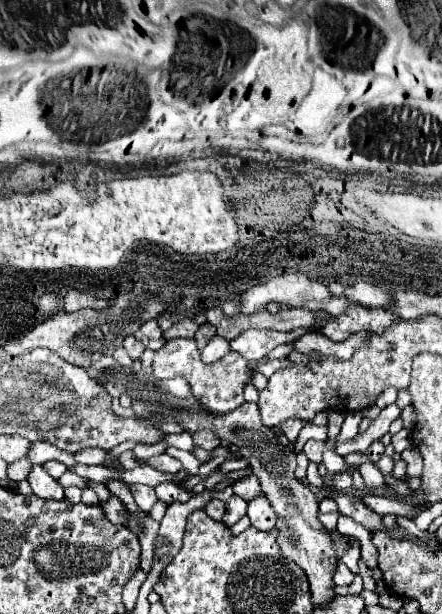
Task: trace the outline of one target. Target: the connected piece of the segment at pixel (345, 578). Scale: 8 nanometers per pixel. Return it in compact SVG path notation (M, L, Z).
M339 562L337 572L335 572L335 576L333 576L333 582L335 582L337 586L349 586L349 584L353 582L353 572L351 572L343 562Z

